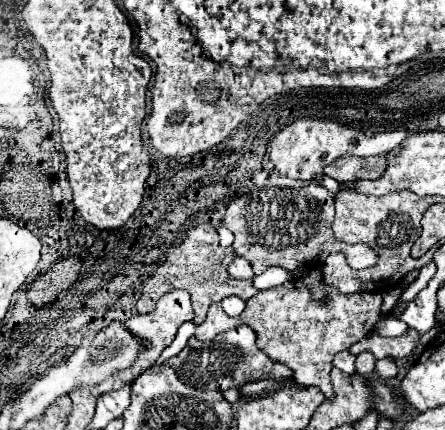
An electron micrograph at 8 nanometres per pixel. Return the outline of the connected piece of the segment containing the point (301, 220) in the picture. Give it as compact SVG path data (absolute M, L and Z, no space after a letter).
M270 176L264 186L252 186L244 196L226 204L222 224L236 236L232 248L252 264L254 274L270 266L310 272L322 268L328 254L344 252L352 268L368 268L378 256L368 244L342 244L334 238L330 224L334 216L334 196L314 182L298 182L286 176Z

